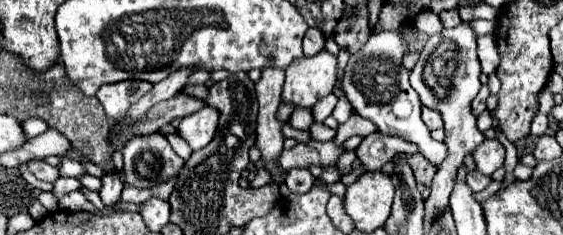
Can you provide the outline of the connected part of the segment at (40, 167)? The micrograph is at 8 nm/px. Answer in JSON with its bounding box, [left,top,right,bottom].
[26,159,60,183]

